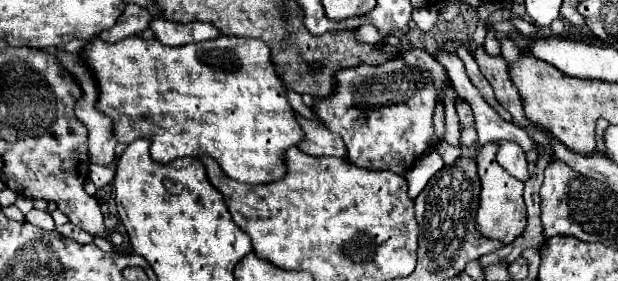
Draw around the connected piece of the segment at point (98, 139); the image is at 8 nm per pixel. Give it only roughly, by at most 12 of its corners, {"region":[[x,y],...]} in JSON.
{"region":[[58,52],[60,64],[76,74],[82,98],[76,116],[86,124],[90,162],[116,162],[112,120],[92,108],[96,86],[80,54]]}

